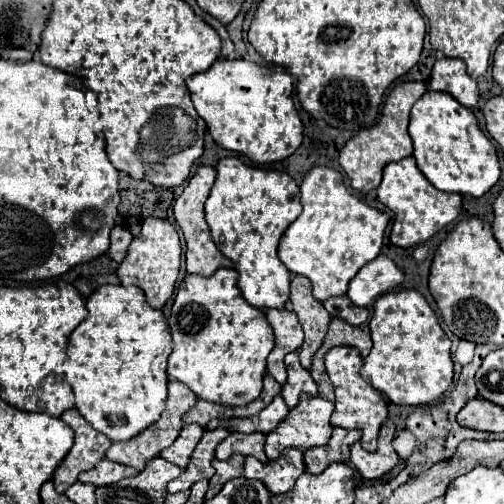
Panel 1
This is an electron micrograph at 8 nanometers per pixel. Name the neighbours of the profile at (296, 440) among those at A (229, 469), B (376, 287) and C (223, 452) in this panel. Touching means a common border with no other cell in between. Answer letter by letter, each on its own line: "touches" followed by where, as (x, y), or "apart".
A: apart
B: apart
C: touches (264, 449)

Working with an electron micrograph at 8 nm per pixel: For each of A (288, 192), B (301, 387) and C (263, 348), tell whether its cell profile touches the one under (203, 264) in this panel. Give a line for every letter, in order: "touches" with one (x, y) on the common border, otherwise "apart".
A: touches (208, 224)
B: apart
C: touches (211, 273)

